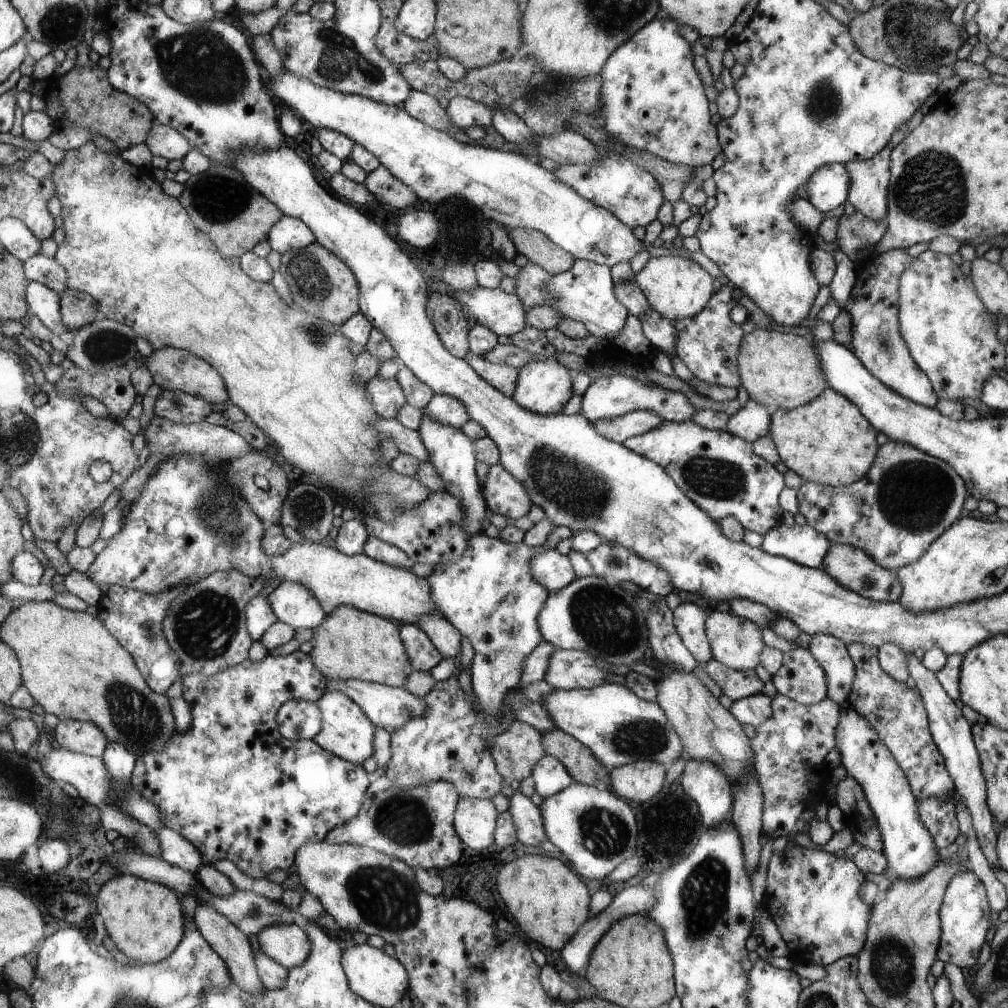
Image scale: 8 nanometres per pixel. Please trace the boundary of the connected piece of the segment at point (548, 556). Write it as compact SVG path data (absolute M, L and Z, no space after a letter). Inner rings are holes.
M556 548L543 551L531 560L531 575L549 593L557 593L577 580L569 555L560 554Z

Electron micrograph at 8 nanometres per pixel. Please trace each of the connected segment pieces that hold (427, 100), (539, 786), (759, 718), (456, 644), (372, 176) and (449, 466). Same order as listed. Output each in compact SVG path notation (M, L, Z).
M413 90L405 101L404 110L414 119L418 119L438 131L445 131L453 126L449 121L447 109L442 108L438 100L427 93Z
M546 754L537 762L531 774L535 791L546 798L568 788L574 780L569 769L557 758Z
M764 693L755 694L737 701L730 708L730 712L734 714L734 718L740 724L750 724L755 728L761 725L764 720L770 718L773 713L772 697L768 697Z
M442 614L423 615L416 625L430 637L432 644L442 658L459 659L460 640L463 635L452 626L451 621L444 618Z
M383 165L378 166L373 173L368 173L364 183L377 201L385 207L403 207L420 199L408 185L397 180Z
M423 412L422 420L419 422L417 431L428 449L431 456L431 462L436 470L443 476L447 482L446 492L457 496L463 504L465 512L465 529L471 536L478 534L483 524L483 518L486 516L486 508L488 503L484 498L484 491L478 486L476 478L476 447L475 442L461 428L445 425L437 420L434 420L429 414Z

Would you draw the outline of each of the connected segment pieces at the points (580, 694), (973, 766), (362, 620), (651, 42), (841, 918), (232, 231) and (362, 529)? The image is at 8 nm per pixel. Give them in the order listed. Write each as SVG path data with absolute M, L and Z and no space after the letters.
M604 683L593 689L556 689L542 698L547 713L562 731L585 744L608 769L616 769L638 760L649 760L670 767L678 758L686 756L685 743L657 702L639 698L631 689L618 683Z
M904 652L909 666L909 676L912 676L914 679L917 691L921 694L925 706L928 709L929 722L932 724L933 739L945 757L948 774L953 778L952 782L955 786L955 794L960 796L971 814L972 824L977 834L980 848L989 865L1003 870L997 857L997 834L992 827L992 823L994 822L992 813L986 804L987 788L985 778L980 769L978 752L972 739L971 724L964 718L961 709L956 706L956 702L948 696L944 687L937 681L935 672L926 669L914 654L910 655L909 653Z
M342 605L327 614L324 621L313 630L312 648L310 658L316 668L328 679L328 690L333 682L344 679L356 679L373 683L380 683L389 687L403 687L406 679L414 672L412 662L406 652L406 646L398 636L398 626L392 619L386 620L381 616L372 616L366 611Z
M657 16L644 28L637 30L634 37L622 44L605 62L600 76L603 107L598 120L607 135L622 141L625 147L646 151L659 159L691 168L704 166L706 162L714 162L715 158L722 156L724 147L720 136L716 136L717 126L710 122L708 100L702 80L694 68L692 50L678 34L678 23L669 16Z
M786 841L786 846L772 855L768 866L767 887L761 901L762 910L777 924L794 963L827 967L842 957L857 956L867 947L867 929L873 907L862 902L859 897L858 890L864 881L864 873L854 862L838 858L837 854L824 851L820 847L806 848L794 841Z
M212 163L205 172L191 175L183 186L181 205L190 210L190 218L194 218L197 227L213 239L226 257L240 258L252 251L256 244L267 240L270 229L284 216L281 207L256 190L231 166Z
M360 516L352 520L344 521L334 532L335 549L345 555L355 555L362 553L362 549L369 540L369 531L362 522Z

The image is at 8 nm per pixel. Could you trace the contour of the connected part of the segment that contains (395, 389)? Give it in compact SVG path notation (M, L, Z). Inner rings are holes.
M377 374L365 387L382 419L395 419L397 412L407 402L397 377L382 378Z

